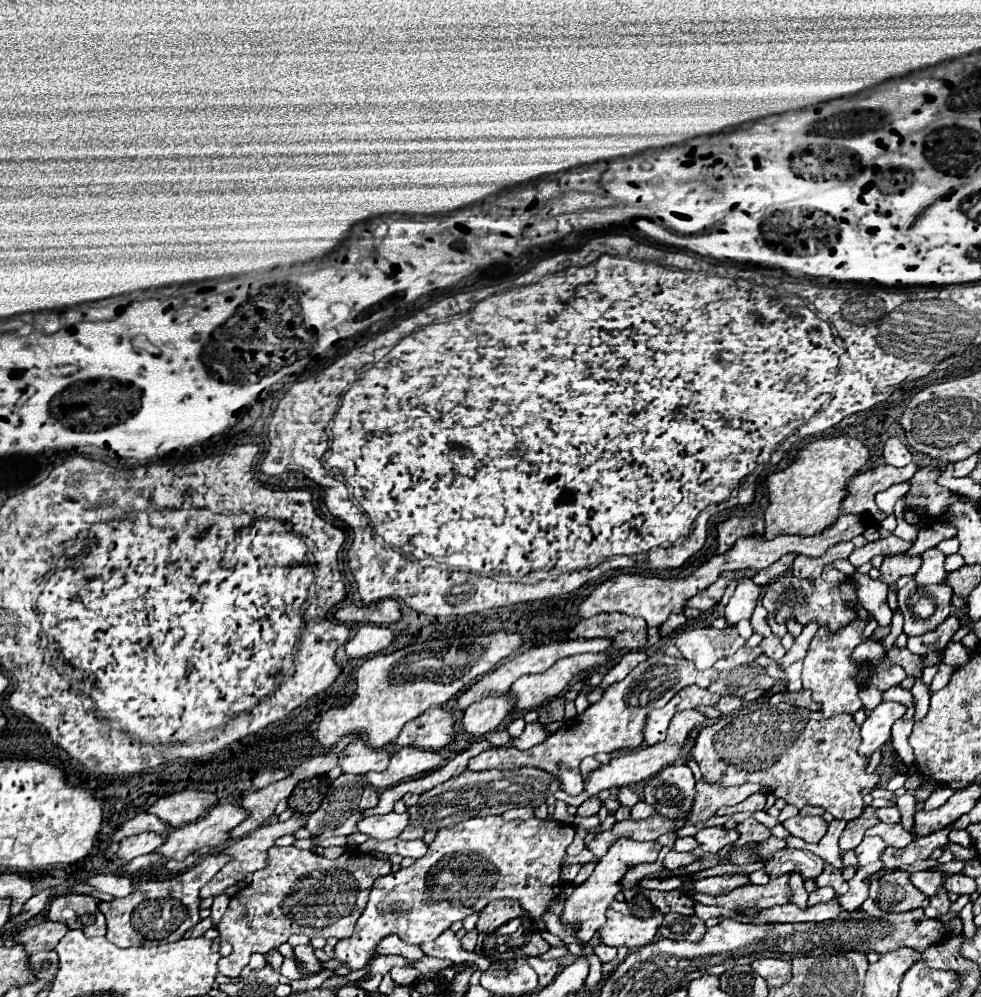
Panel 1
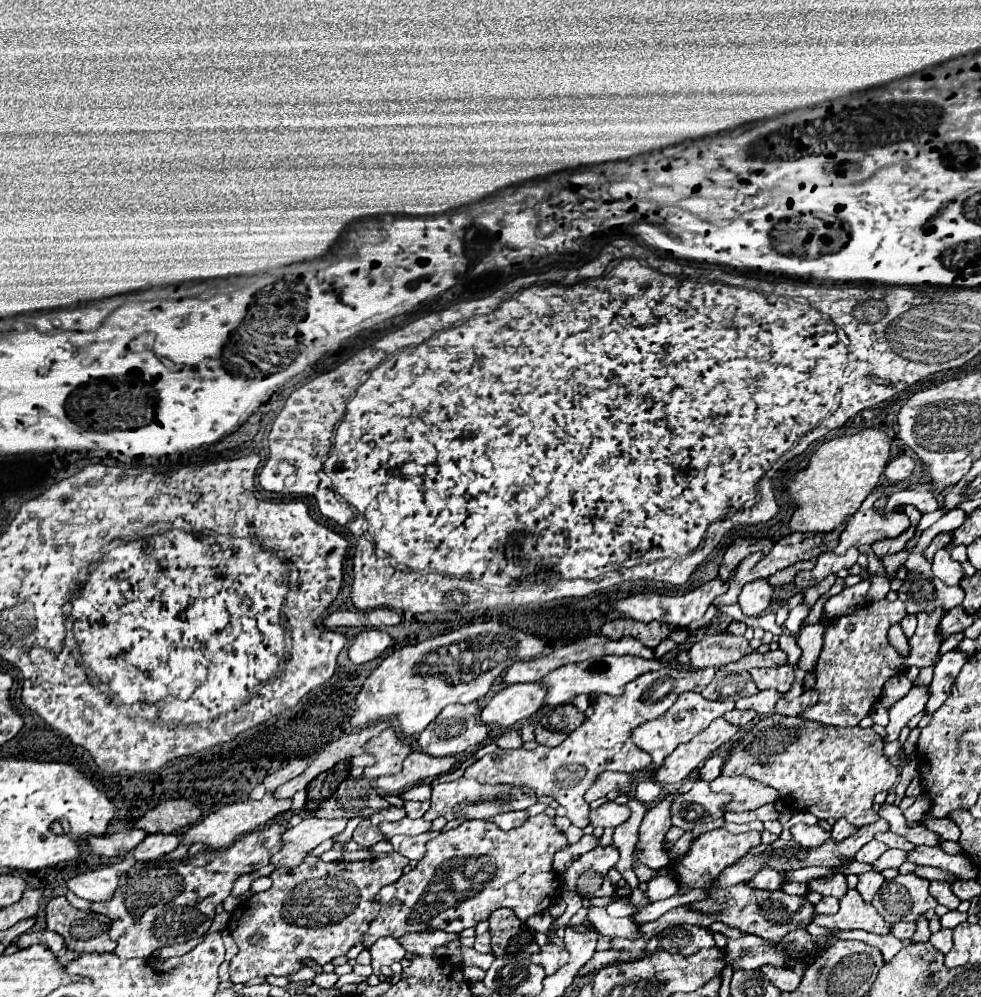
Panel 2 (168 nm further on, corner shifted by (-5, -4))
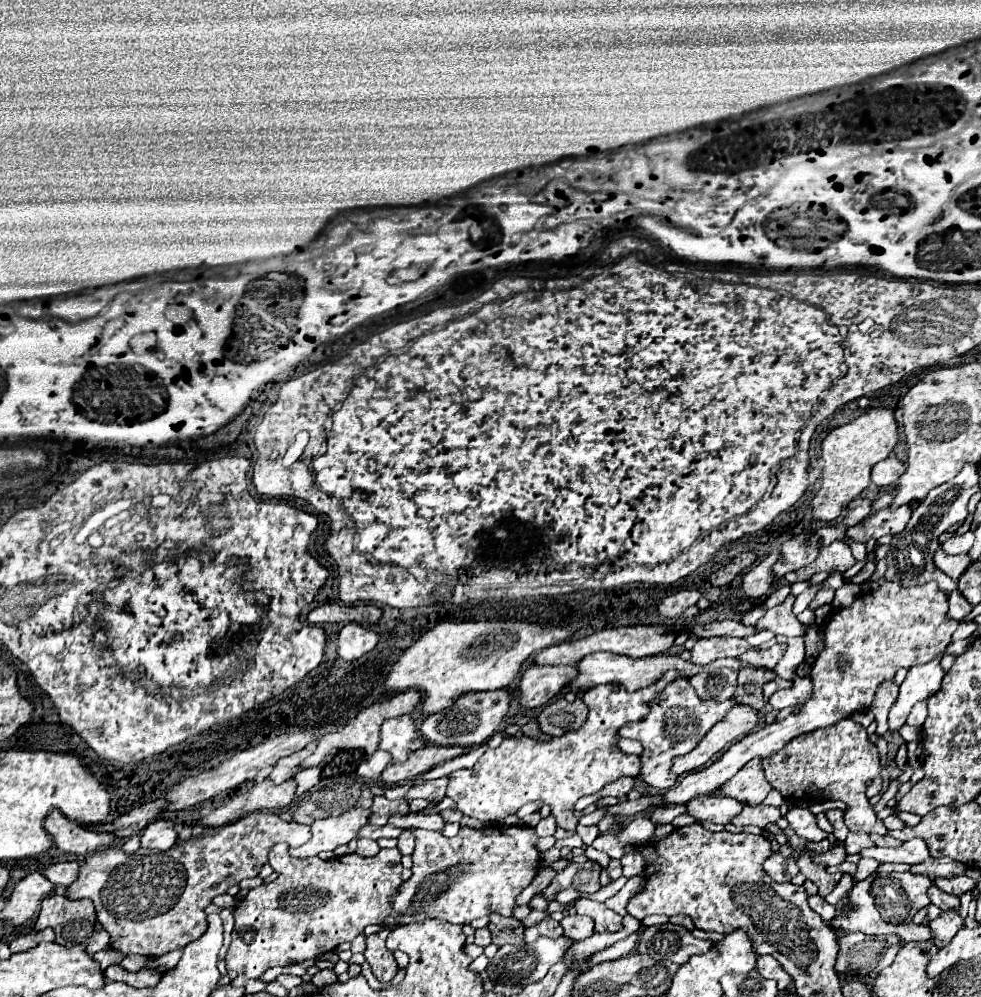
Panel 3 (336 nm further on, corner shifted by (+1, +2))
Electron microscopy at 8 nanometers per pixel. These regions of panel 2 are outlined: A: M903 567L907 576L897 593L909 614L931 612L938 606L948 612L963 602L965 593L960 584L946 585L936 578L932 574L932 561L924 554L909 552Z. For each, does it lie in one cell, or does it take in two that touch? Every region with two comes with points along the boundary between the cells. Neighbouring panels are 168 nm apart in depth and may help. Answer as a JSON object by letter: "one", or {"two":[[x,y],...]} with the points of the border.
{"A":"one"}

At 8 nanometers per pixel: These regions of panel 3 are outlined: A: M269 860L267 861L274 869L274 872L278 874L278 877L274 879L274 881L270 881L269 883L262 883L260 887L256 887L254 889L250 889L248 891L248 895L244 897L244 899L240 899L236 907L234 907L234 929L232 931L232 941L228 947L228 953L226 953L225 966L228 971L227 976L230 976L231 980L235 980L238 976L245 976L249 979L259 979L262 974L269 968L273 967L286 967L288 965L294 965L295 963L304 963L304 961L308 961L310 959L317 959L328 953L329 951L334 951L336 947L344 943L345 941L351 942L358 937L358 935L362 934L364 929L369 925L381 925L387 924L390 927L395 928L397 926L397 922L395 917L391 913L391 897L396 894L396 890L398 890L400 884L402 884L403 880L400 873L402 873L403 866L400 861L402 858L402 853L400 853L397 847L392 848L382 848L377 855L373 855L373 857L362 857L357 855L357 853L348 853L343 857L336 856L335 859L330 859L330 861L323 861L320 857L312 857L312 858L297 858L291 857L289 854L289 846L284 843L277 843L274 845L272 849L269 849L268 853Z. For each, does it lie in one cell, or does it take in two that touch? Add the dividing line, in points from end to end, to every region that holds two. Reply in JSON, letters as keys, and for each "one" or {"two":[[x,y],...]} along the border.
{"A":"one"}

